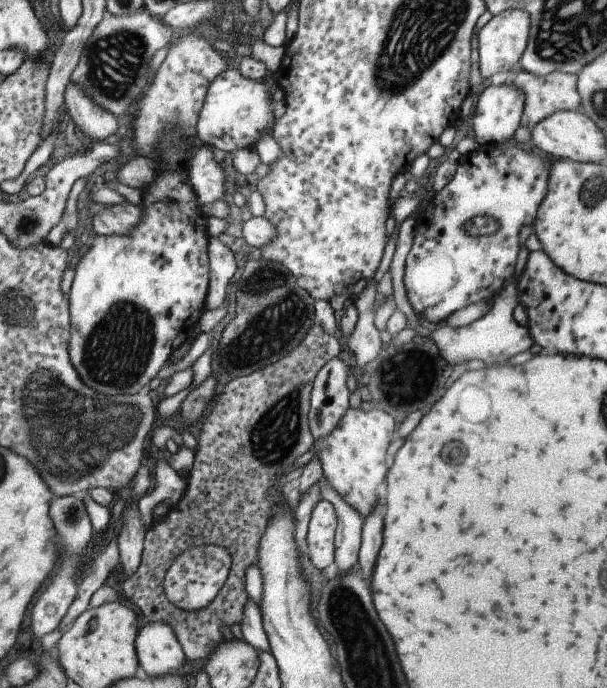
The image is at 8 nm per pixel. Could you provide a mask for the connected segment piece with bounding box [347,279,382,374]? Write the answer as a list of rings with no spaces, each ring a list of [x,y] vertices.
[[[373,279],[365,286],[364,290],[359,294],[359,297],[355,298],[353,305],[357,309],[357,322],[355,328],[351,332],[347,345],[353,355],[355,355],[356,366],[353,369],[353,374],[356,367],[367,365],[373,358],[379,355],[382,351],[382,340],[380,340],[379,332],[376,330],[373,324],[374,312],[372,310],[373,300],[375,297],[376,285],[373,283]]]

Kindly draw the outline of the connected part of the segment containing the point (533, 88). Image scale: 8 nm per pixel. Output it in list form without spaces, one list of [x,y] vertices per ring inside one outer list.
[[[523,70],[517,72],[511,84],[519,88],[526,97],[520,124],[530,130],[553,112],[581,110],[576,82],[575,74],[560,71],[542,76]]]

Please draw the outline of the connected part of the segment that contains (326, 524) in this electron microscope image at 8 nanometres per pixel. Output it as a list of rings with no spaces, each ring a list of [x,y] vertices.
[[[325,500],[317,501],[311,510],[306,531],[306,550],[310,567],[323,570],[334,562],[334,509]]]

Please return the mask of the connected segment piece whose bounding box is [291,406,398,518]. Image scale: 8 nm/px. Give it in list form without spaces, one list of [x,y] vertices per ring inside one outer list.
[[[348,406],[334,430],[298,457],[291,471],[316,457],[323,478],[363,518],[378,502],[375,490],[386,477],[385,455],[387,446],[396,435],[397,426],[393,418],[383,410],[373,408],[363,412],[359,408]]]

